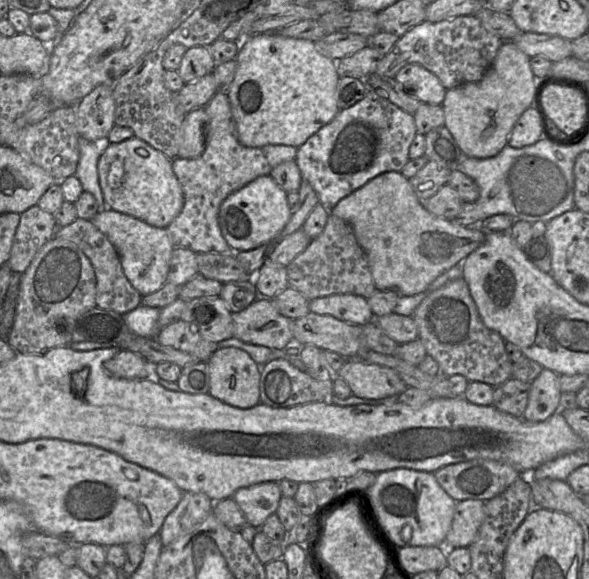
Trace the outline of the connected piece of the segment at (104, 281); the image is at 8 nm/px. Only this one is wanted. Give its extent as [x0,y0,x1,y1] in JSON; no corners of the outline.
[54,218,142,315]

